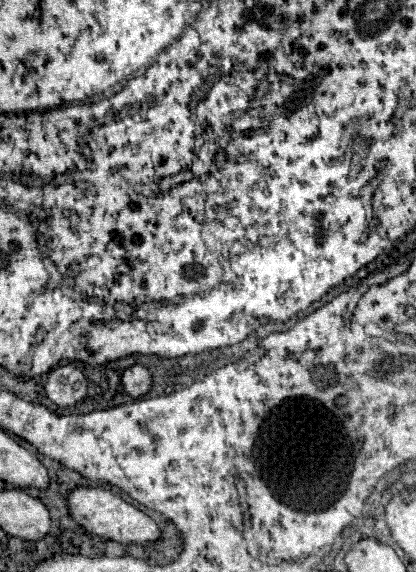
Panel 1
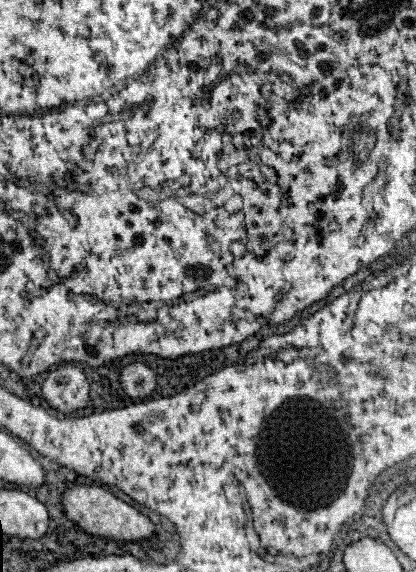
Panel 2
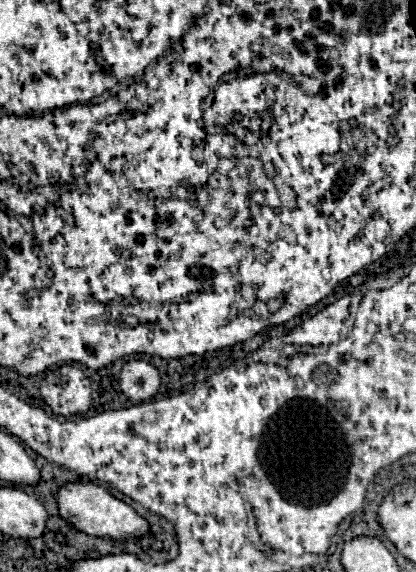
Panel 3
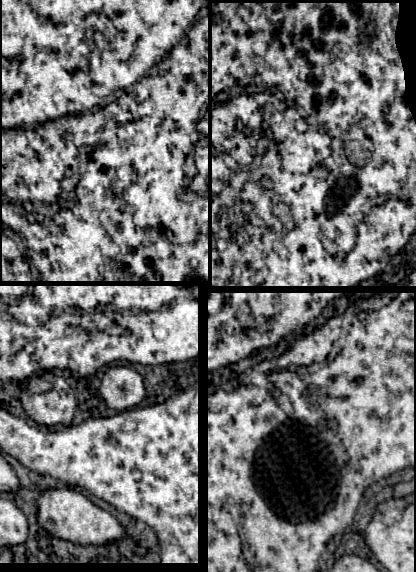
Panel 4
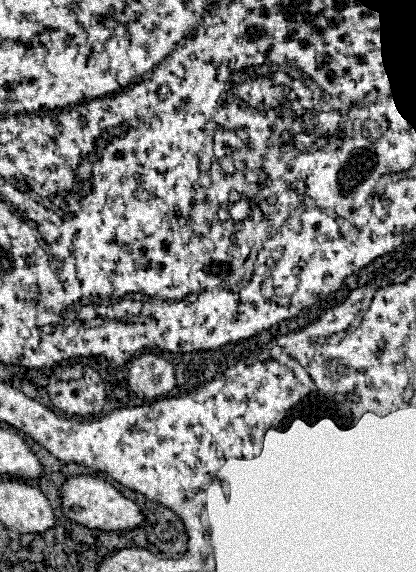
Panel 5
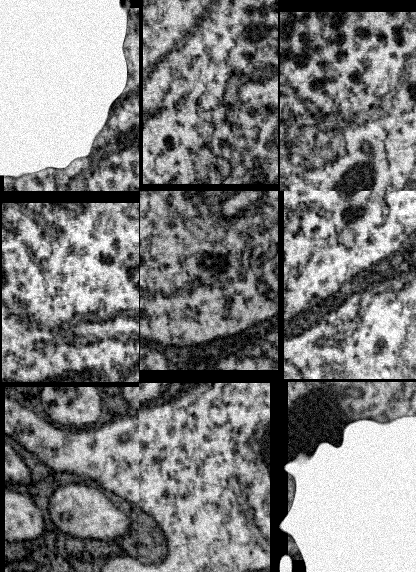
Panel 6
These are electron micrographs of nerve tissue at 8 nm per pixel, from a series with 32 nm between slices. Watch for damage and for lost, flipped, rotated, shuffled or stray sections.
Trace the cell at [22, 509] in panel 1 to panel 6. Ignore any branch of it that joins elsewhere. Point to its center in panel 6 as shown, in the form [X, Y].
[11, 517]

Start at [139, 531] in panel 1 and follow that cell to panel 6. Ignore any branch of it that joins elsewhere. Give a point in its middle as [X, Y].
[81, 512]

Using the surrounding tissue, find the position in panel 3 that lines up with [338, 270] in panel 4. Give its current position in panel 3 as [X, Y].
[344, 254]

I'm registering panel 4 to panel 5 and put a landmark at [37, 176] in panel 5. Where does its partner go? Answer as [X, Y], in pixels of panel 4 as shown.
[21, 191]

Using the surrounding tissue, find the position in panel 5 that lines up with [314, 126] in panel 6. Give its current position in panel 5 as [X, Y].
[319, 107]

